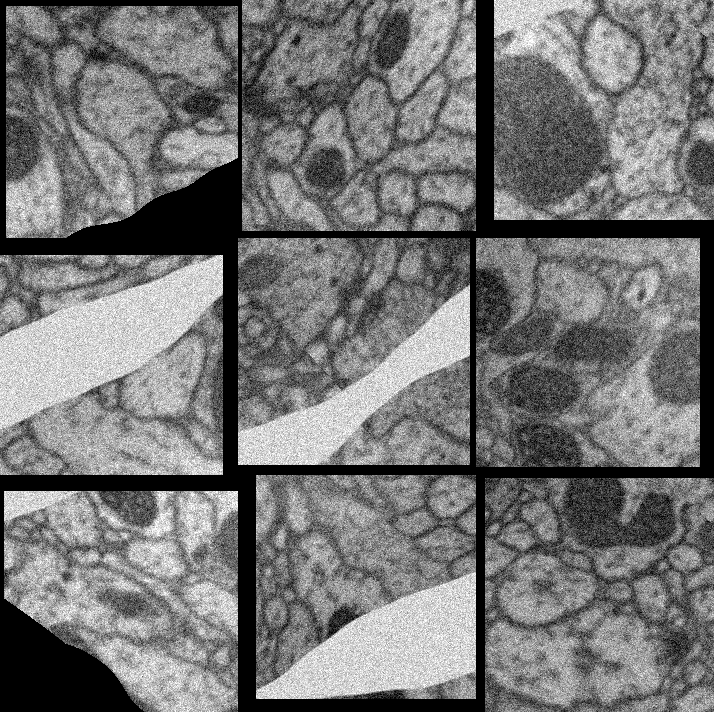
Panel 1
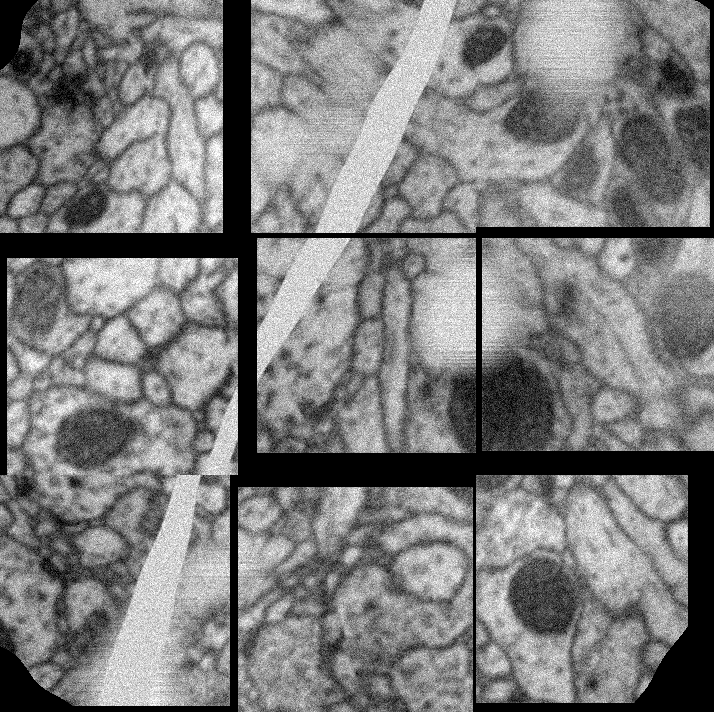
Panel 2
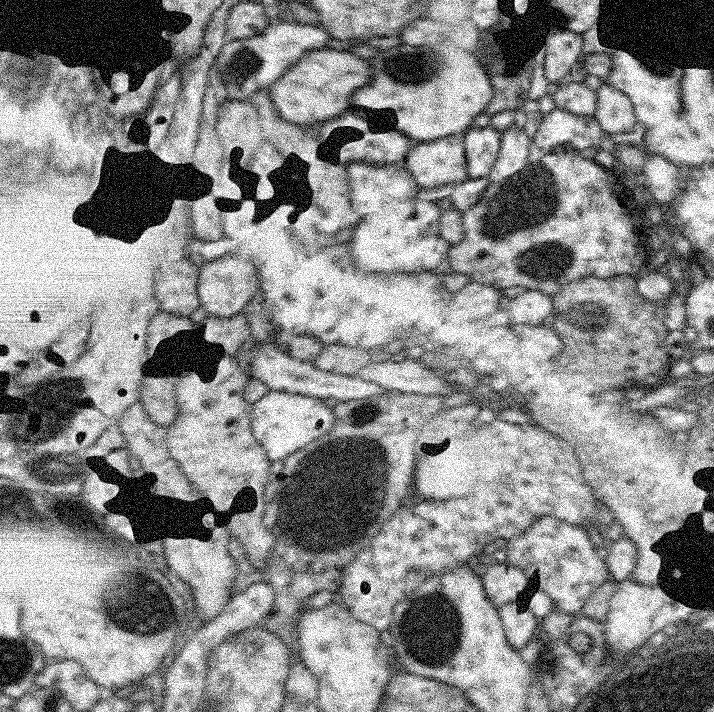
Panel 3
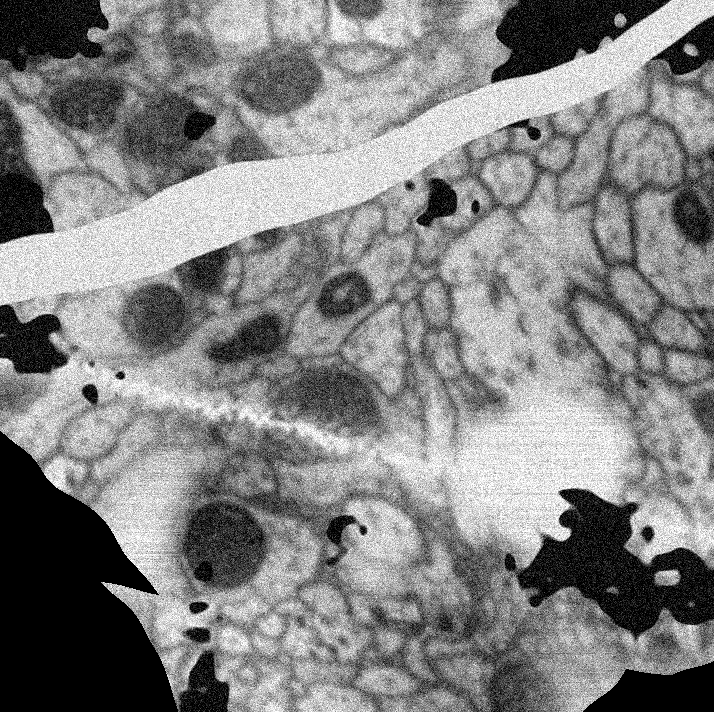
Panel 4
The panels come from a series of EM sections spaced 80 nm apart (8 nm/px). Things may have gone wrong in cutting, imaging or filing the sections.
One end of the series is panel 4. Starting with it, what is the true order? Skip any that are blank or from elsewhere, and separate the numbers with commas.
4, 2, 3, 1

